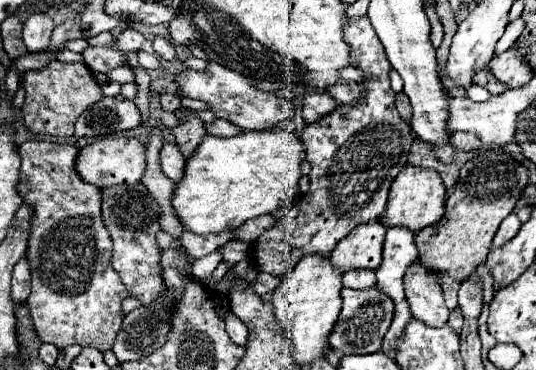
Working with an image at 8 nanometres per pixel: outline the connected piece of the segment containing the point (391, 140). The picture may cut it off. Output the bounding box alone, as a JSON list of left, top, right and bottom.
[253,17,415,279]

